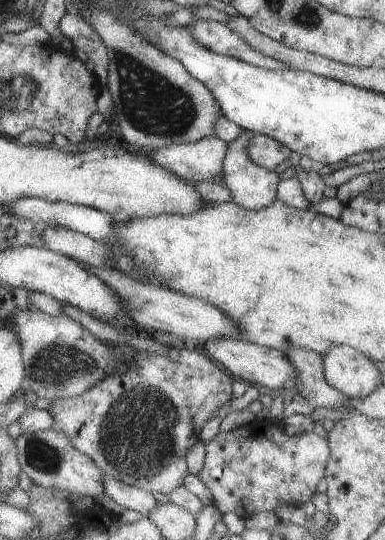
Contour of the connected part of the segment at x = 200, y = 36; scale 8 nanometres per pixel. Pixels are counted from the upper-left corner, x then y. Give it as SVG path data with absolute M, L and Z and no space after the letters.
M195 20L186 28L198 43L217 54L272 71L289 68L252 49L223 23Z

